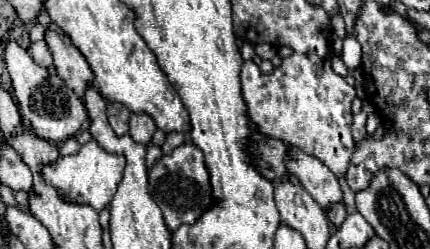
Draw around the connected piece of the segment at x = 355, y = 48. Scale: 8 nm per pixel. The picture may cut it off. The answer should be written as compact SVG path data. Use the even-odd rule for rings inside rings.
M348 35L344 39L344 49L342 49L342 61L348 69L356 69L362 63L362 47L356 39L356 35Z

